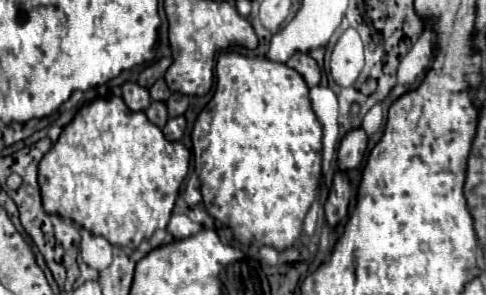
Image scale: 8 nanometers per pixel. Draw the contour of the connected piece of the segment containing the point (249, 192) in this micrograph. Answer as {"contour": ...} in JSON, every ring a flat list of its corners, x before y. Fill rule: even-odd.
{"contour":[[221,53,217,59,215,77,217,77,215,93,205,108,207,111,202,111,198,115,191,135,195,173,199,175,199,181,201,181,203,205,209,211,209,215,215,217,217,221,221,221,223,225,227,225,239,241,250,245,257,241,260,246,269,245,269,247,275,247,277,251,283,251,283,249,291,247,295,243,295,239,301,235,301,225,303,225,305,213,309,211,313,199,317,197,317,185,321,179,321,123,317,121,317,117,311,109,309,87,307,87,305,79,301,79,301,75,297,71,293,71,291,67,287,67,285,63,275,63,275,61,269,61,267,57,245,57,241,53]]}

